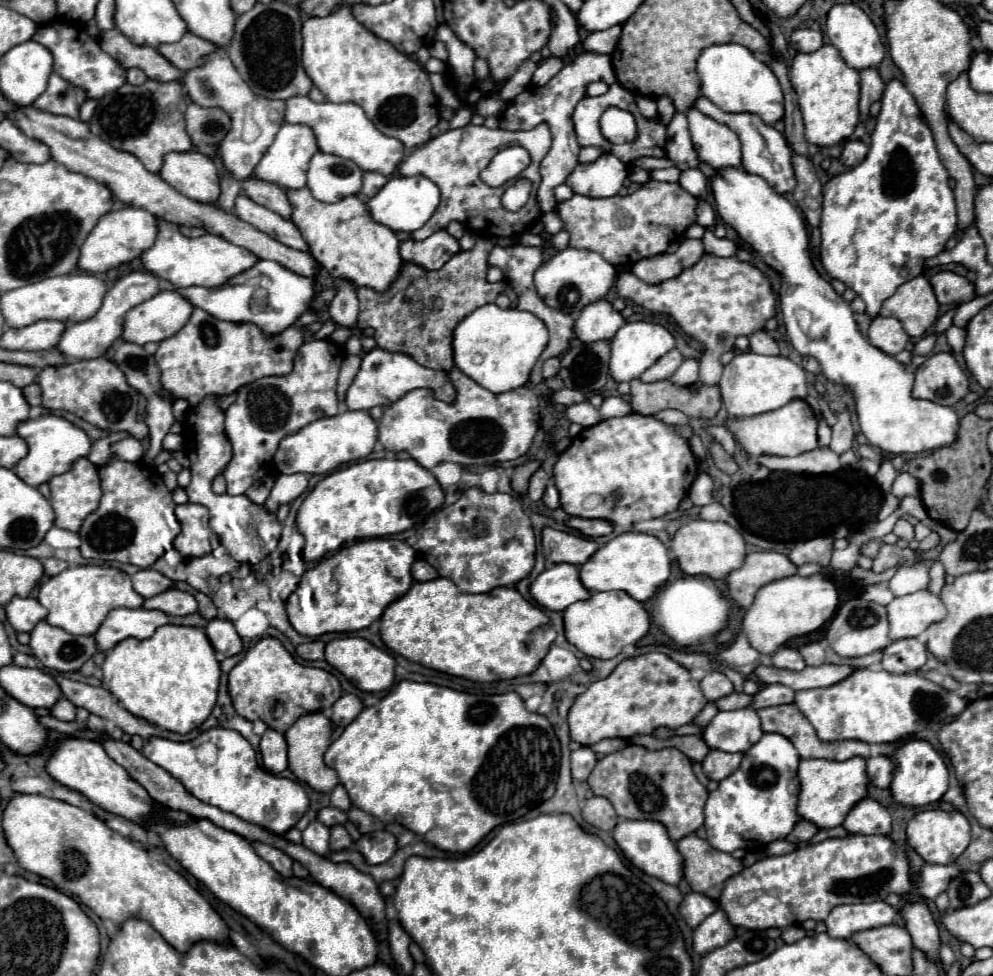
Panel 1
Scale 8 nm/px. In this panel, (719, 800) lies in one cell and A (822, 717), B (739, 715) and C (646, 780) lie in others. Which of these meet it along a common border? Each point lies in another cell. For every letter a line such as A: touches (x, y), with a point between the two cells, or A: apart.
A: apart
B: touches (754, 743)
C: touches (703, 808)

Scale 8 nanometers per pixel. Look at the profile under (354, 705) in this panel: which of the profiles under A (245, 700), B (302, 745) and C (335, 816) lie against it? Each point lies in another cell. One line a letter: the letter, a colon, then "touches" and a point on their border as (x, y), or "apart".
A: touches (334, 702)
B: touches (330, 720)
C: apart

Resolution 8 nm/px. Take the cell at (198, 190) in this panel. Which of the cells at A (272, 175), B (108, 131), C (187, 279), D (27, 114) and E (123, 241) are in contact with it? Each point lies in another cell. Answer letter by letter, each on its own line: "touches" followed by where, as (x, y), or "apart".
A: apart
B: touches (172, 151)
C: apart
D: touches (182, 193)
E: apart

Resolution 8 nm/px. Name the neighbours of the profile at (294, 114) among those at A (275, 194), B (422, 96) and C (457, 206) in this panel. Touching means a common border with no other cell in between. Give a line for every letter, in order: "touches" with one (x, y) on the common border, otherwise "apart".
A: apart
B: touches (370, 121)
C: touches (400, 162)

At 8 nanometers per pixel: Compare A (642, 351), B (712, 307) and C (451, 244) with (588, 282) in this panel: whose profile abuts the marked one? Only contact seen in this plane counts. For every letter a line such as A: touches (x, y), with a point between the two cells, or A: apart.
A: apart
B: touches (615, 277)
C: apart

